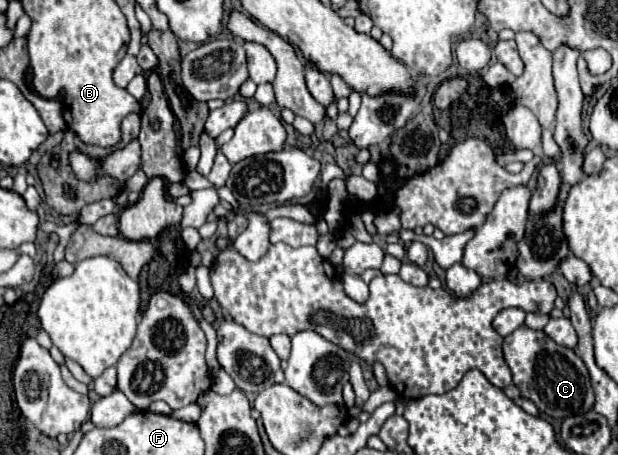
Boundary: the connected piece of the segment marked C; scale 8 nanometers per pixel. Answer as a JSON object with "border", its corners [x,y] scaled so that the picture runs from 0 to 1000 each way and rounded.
{"border":[[[843,714],[837,727],[830,727],[827,736],[820,736],[814,745],[814,780],[817,793],[830,820],[830,842],[840,851],[843,868],[859,877],[869,895],[872,908],[882,916],[901,916],[901,921],[914,921],[924,912],[940,912],[960,899],[963,873],[960,873],[960,855],[956,855],[956,837],[953,837],[953,820],[947,798],[930,780],[927,767],[917,763],[905,763],[901,754],[895,754],[892,745],[885,745],[885,736],[879,727],[862,727],[850,714]]]}

